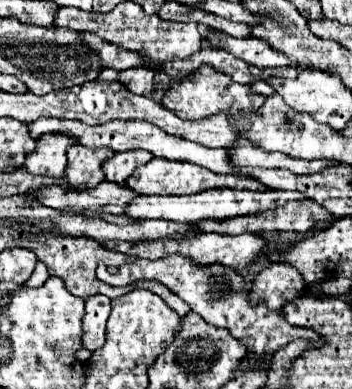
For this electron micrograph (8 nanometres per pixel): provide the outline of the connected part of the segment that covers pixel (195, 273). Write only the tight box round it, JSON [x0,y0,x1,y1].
[96,255,326,357]

